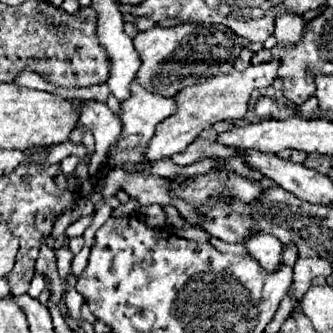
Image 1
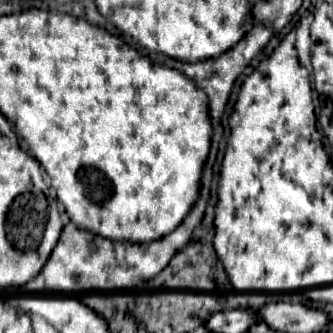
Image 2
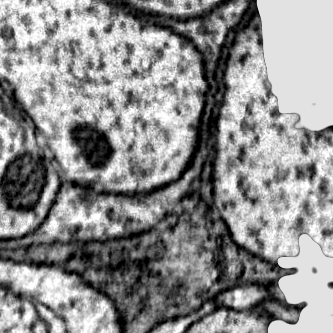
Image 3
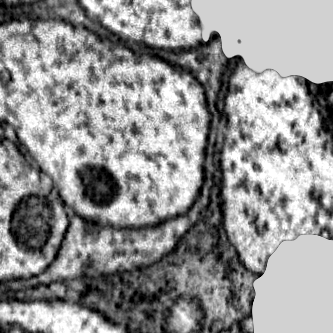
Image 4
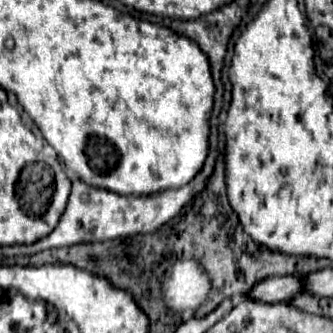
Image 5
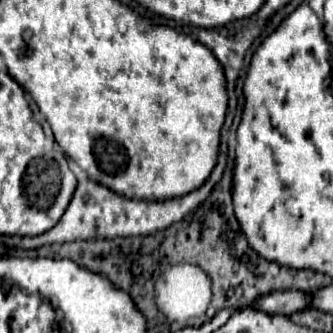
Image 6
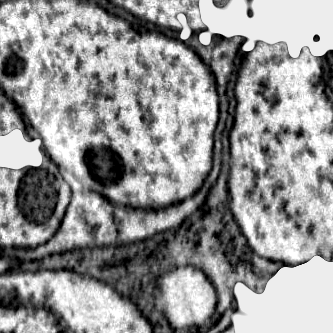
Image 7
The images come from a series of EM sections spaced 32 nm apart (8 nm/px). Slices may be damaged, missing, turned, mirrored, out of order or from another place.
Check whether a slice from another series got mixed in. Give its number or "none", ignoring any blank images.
1

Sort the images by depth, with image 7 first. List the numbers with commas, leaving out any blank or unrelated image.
7, 6, 5, 4, 3, 2

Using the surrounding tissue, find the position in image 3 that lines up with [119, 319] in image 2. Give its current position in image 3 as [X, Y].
[121, 301]

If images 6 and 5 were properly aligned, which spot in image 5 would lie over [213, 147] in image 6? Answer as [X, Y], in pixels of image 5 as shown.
[205, 137]

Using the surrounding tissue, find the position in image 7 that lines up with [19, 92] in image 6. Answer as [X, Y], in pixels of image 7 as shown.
[9, 107]

